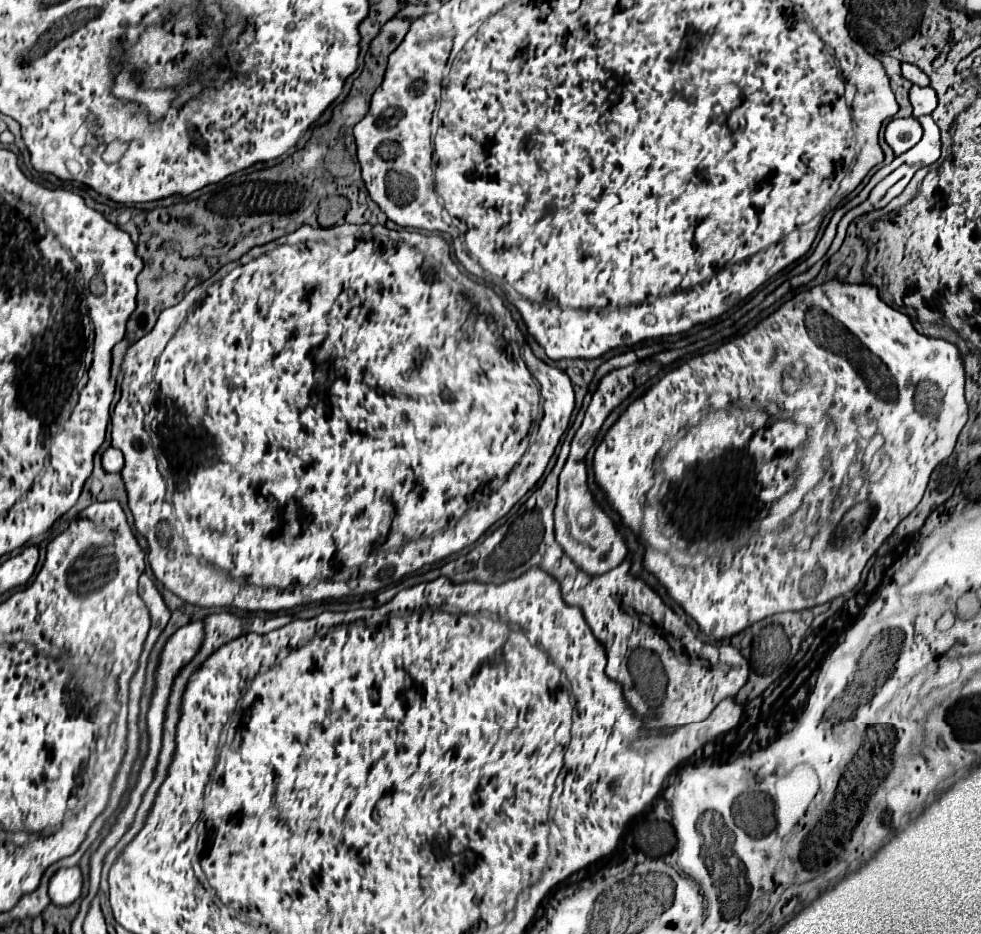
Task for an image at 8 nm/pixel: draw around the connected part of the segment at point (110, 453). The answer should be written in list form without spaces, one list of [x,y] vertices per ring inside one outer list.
[[[110,446],[110,448],[102,454],[102,466],[104,466],[106,472],[120,472],[122,466],[124,466],[124,456],[122,456],[122,452]]]

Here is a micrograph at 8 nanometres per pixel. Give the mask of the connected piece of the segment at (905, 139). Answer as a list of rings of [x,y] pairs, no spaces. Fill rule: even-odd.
[[[894,118],[886,126],[886,142],[896,156],[908,152],[922,138],[922,126],[916,118]]]

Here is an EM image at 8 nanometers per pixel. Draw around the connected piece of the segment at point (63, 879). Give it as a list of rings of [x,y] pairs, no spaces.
[[[78,866],[60,868],[52,878],[48,886],[48,896],[58,906],[68,906],[66,902],[74,902],[80,896],[82,890],[82,874]]]

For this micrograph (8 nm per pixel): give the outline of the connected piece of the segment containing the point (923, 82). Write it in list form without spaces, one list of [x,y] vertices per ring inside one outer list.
[[[902,62],[902,76],[916,86],[928,86],[930,82],[928,76],[916,64],[910,64],[910,62]]]

